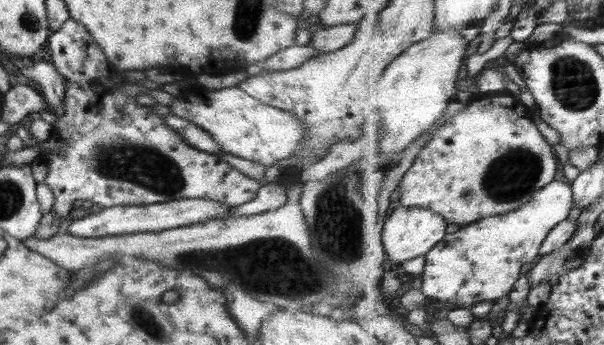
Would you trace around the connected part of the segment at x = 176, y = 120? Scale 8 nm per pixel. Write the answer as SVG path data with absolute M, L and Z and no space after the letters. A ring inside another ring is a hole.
M170 113L166 117L166 124L195 149L200 149L205 153L216 156L223 152L221 146L207 133L207 130L204 130L196 123L191 123L189 120Z

